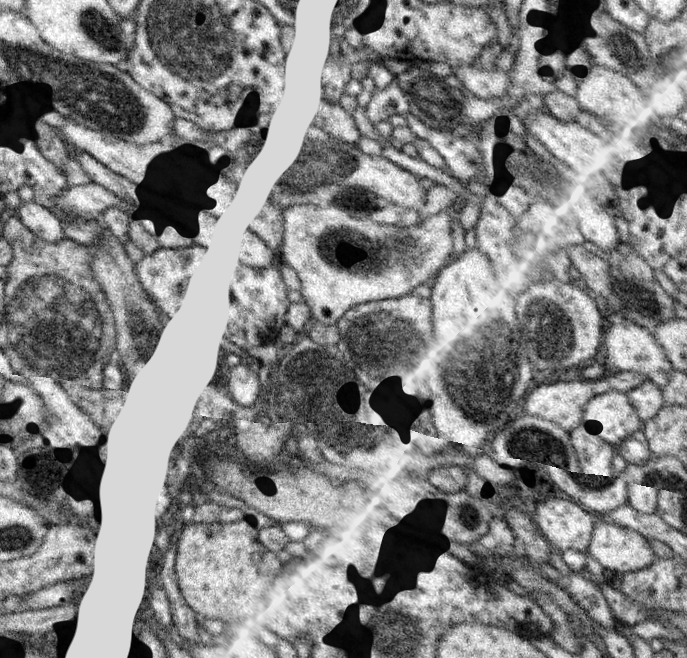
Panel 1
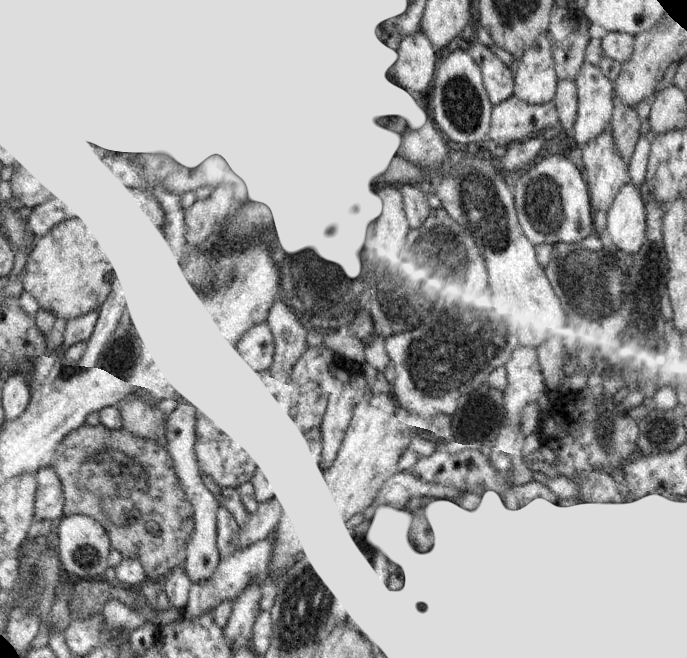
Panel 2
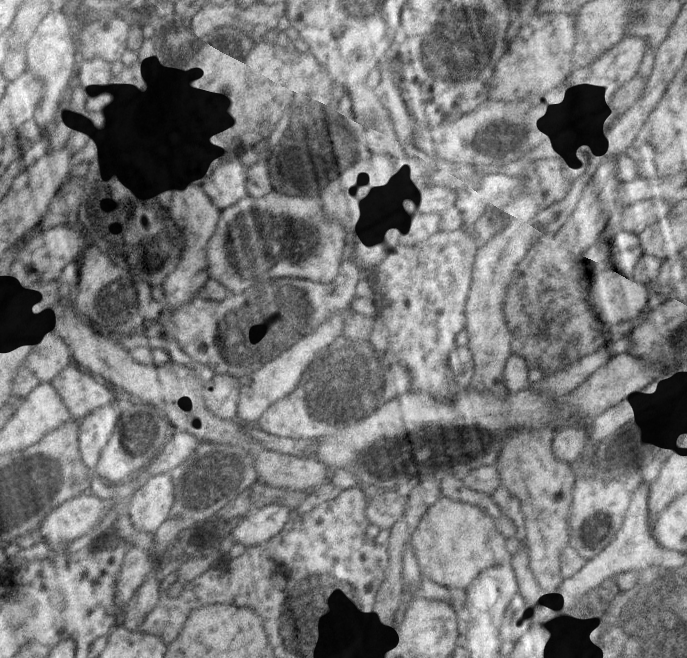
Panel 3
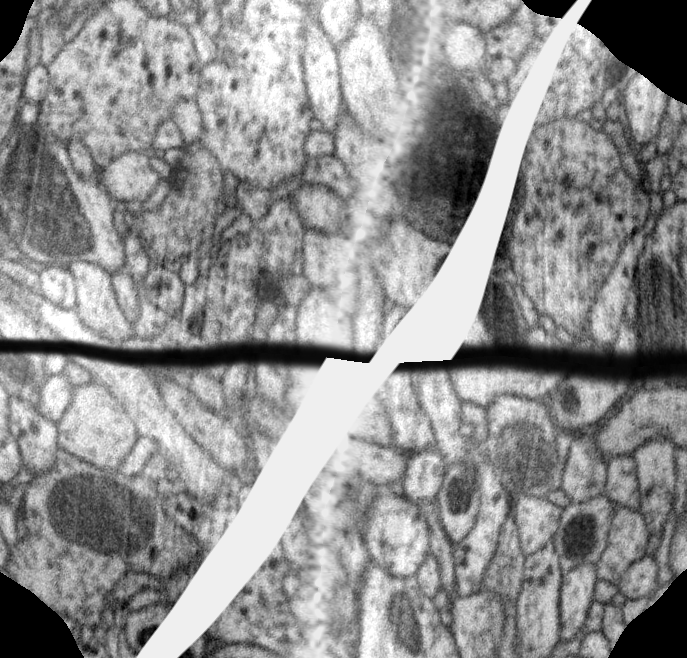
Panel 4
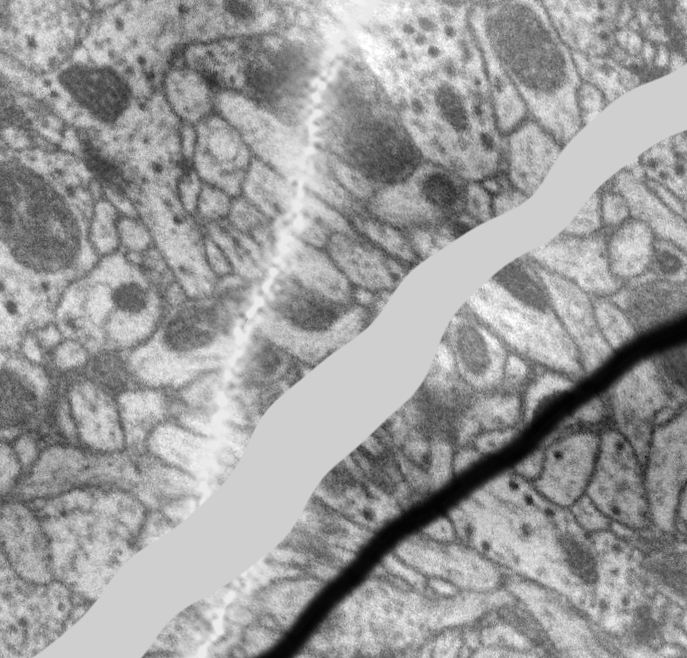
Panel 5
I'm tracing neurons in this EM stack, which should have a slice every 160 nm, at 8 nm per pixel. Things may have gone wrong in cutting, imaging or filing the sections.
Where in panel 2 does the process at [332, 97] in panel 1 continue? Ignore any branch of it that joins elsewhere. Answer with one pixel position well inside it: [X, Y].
[397, 490]

